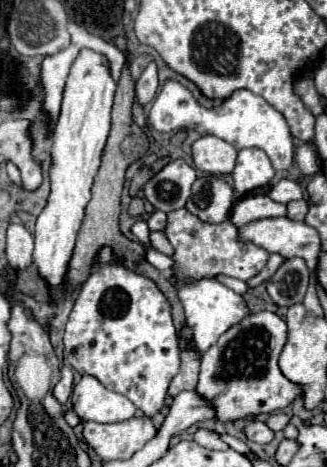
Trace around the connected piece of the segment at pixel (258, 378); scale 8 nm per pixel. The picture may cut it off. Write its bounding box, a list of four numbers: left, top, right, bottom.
[197,310,301,422]

